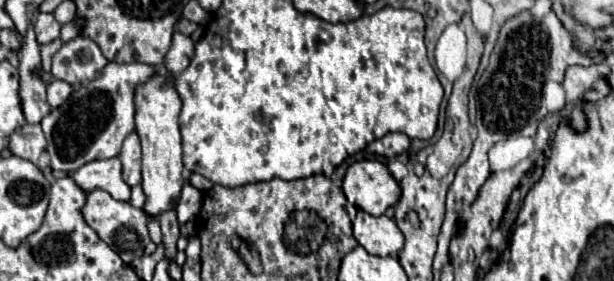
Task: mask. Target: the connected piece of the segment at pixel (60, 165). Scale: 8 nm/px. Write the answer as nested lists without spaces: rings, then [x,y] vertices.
[[[110,62],[96,80],[80,84],[60,108],[54,108],[42,120],[52,168],[76,172],[92,160],[118,156],[124,138],[134,130],[134,86],[148,80],[152,74],[154,66],[148,64]]]

